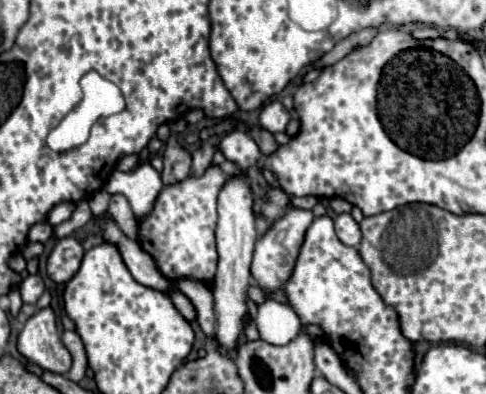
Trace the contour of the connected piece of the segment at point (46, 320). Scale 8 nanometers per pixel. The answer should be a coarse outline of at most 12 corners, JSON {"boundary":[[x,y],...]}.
{"boundary":[[51,307],[27,319],[17,349],[45,371],[65,375],[71,355]]}

